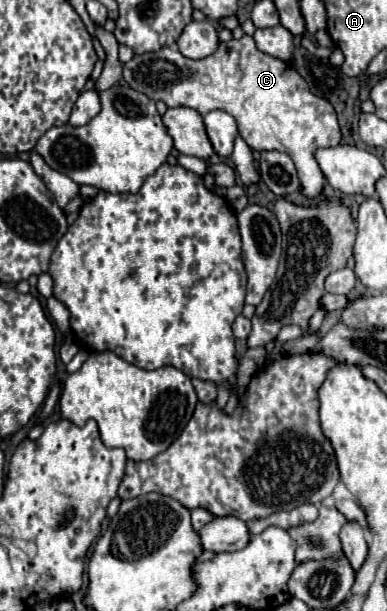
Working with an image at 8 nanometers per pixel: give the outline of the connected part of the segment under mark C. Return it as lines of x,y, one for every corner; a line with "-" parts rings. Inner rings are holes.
244,36
240,40
222,42
220,48
200,60
192,60
180,54
178,48
162,48
160,52
148,52
144,56
134,56
130,62
122,66
122,76
130,88
146,94
152,100
162,100
166,106
190,106
198,110
202,116
210,110
224,110
238,122
238,132
244,142
252,150
280,150
286,152
298,172
300,192
306,198
322,198
326,178
316,162
316,150
338,146
342,140
338,118
334,106
320,96
314,96
306,84
306,80
284,60
268,56
260,52
252,40
252,36

